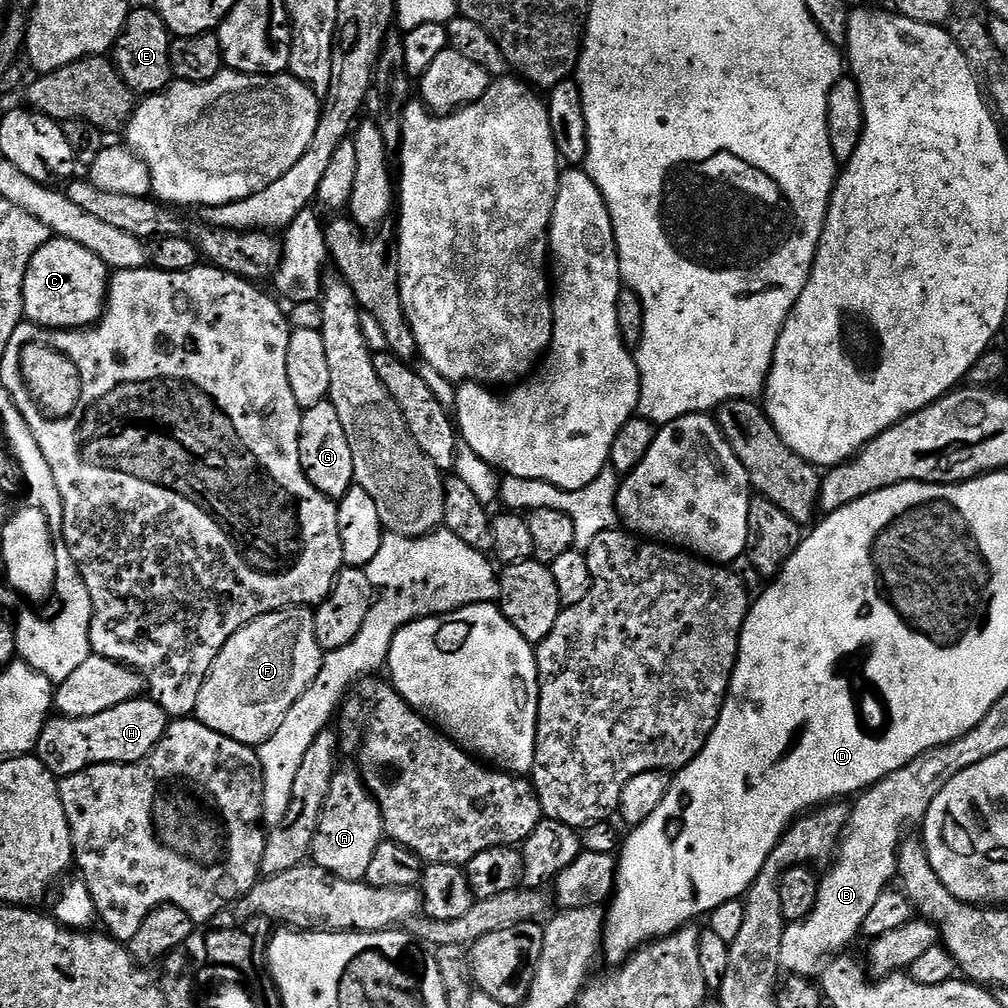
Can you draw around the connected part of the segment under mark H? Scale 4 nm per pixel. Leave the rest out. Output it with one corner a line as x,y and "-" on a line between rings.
137,698
122,702
110,710
102,710
102,714
49,719
38,738
34,754
57,778
78,774
91,764
133,764
154,750
154,746
164,737
169,723
170,717
155,700

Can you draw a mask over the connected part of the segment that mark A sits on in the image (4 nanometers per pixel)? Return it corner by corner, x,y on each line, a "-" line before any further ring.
341,767
330,782
330,794
326,794
326,806
314,834
310,853
311,863
322,870
347,880
364,880
374,850
386,839
384,819
378,802
364,784
364,778
355,767

